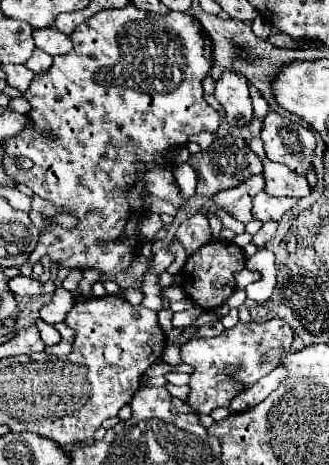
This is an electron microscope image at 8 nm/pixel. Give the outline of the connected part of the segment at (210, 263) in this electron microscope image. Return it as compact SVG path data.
M229 240L207 242L187 258L187 262L181 270L181 278L183 278L181 286L183 286L185 294L197 306L201 306L203 310L213 310L213 308L219 308L235 292L233 274L243 268L245 268L245 254L235 242L229 242Z

